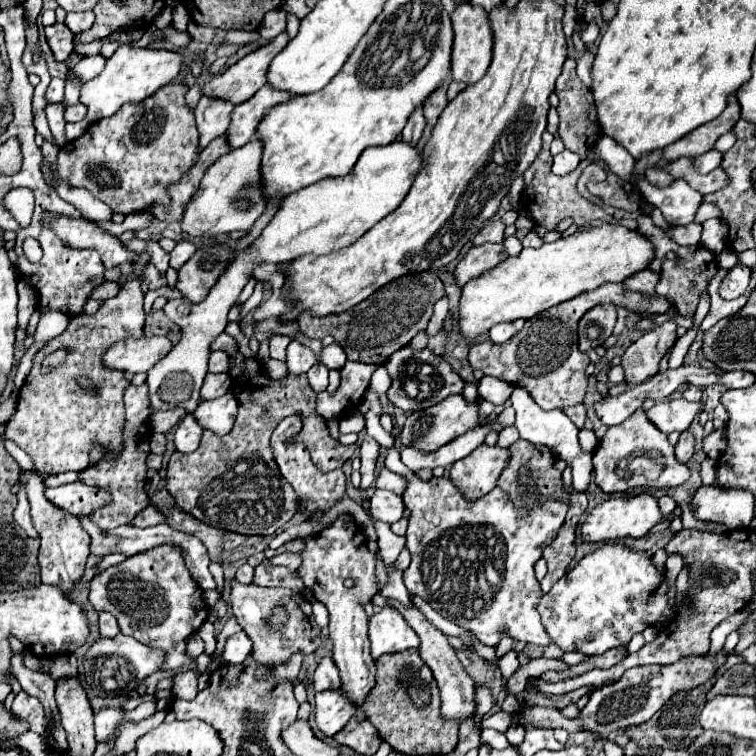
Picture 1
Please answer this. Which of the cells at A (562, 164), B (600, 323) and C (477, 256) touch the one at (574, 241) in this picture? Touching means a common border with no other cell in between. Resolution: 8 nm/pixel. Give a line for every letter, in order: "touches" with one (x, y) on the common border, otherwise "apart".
A: apart
B: apart
C: touches (483, 273)

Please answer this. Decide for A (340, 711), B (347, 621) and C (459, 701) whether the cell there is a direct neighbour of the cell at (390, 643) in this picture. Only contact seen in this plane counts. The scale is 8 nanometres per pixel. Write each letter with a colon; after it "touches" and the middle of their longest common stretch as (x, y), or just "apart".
A: apart
B: touches (368, 641)
C: touches (407, 623)

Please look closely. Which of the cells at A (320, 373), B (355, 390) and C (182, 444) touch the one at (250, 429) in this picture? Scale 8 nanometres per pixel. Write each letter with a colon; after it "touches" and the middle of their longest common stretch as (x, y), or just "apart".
A: touches (309, 385)
B: touches (316, 410)
C: touches (195, 449)

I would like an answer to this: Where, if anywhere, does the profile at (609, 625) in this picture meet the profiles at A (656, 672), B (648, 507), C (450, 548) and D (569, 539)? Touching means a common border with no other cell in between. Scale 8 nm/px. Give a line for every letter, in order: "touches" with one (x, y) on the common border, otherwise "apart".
A: apart
B: touches (613, 541)
C: touches (541, 621)
D: touches (555, 582)

